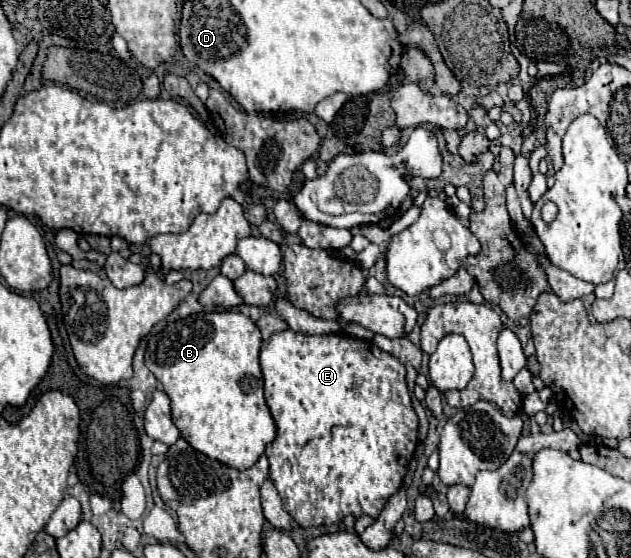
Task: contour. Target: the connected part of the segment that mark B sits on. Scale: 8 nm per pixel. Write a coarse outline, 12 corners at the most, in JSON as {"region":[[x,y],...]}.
{"region":[[199,312],[145,364],[181,436],[247,470],[275,440],[261,334]]}

